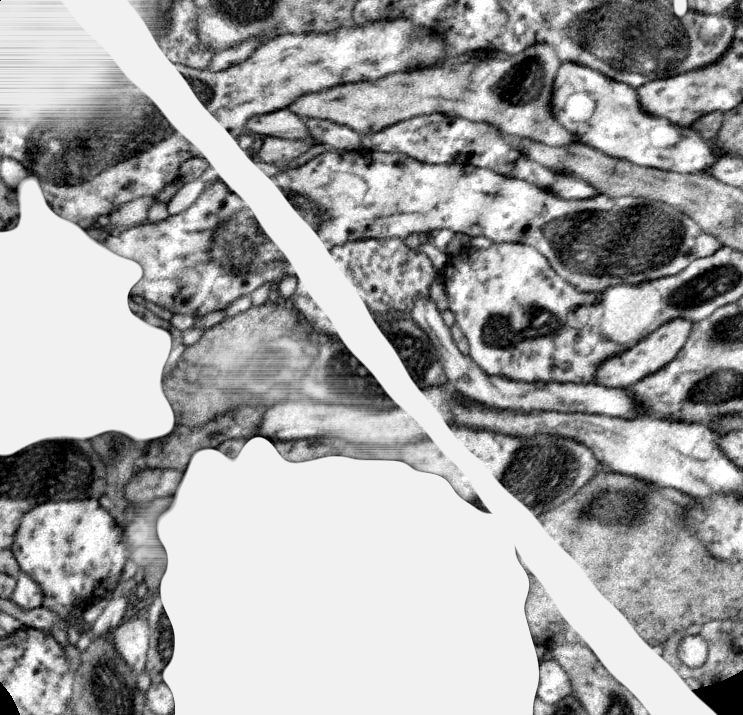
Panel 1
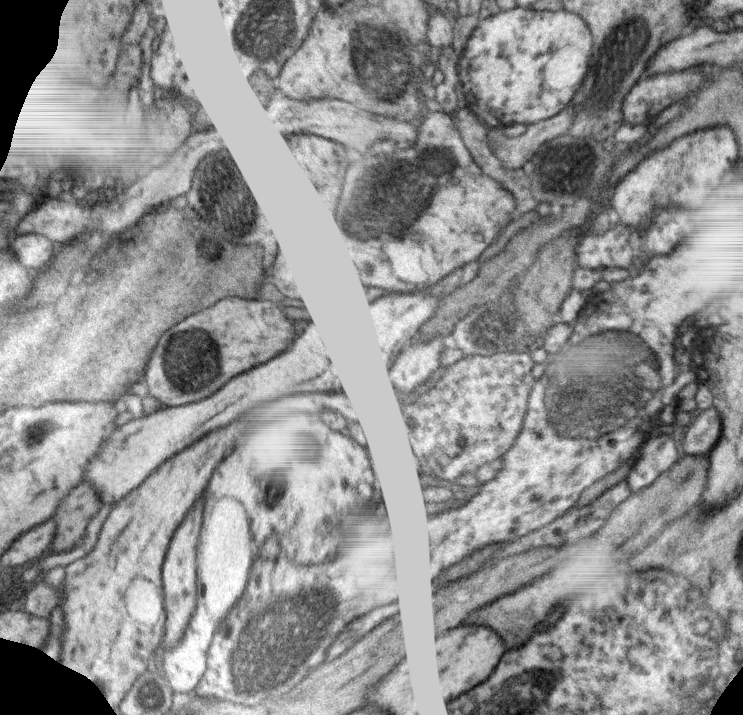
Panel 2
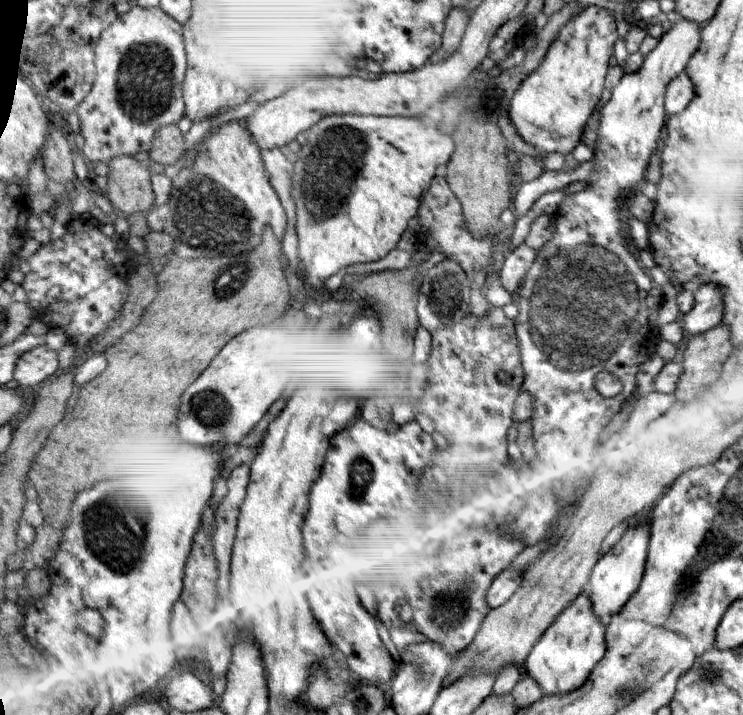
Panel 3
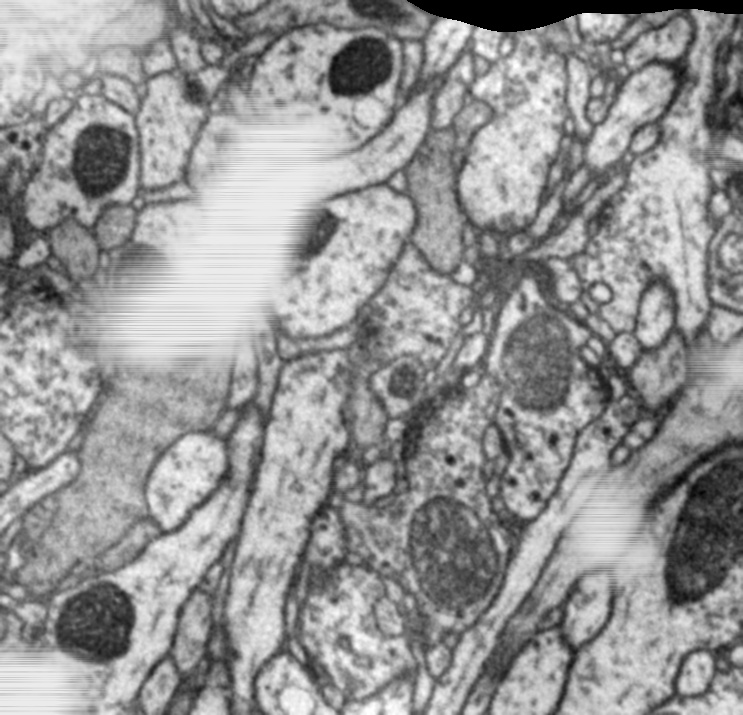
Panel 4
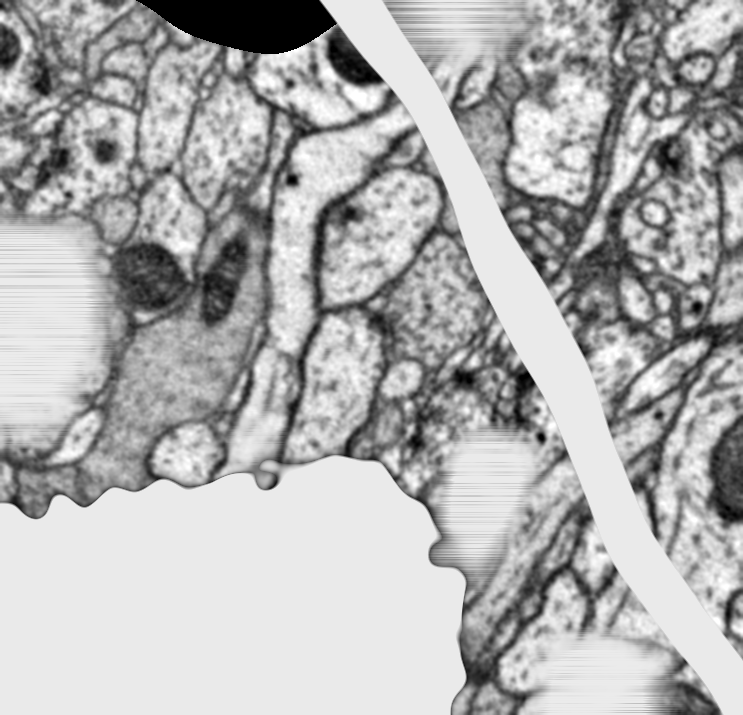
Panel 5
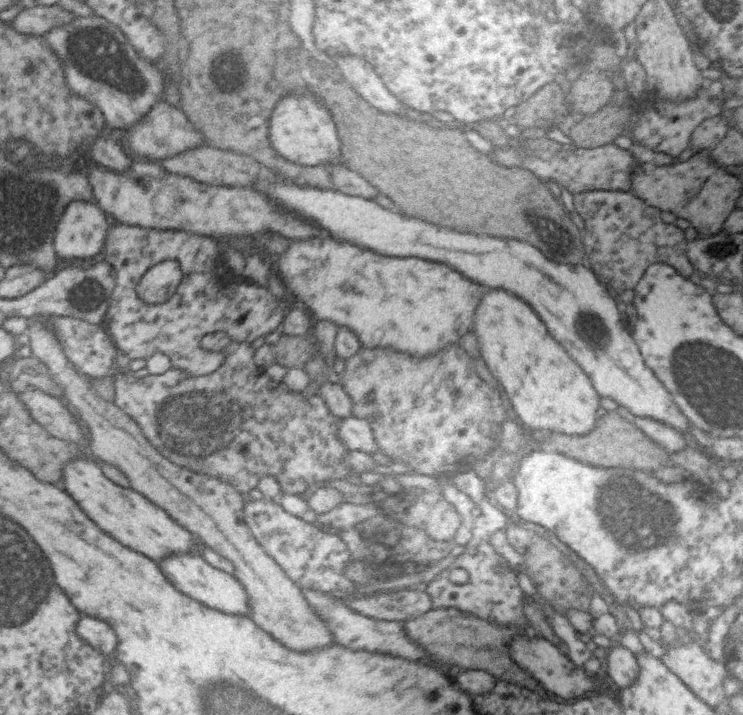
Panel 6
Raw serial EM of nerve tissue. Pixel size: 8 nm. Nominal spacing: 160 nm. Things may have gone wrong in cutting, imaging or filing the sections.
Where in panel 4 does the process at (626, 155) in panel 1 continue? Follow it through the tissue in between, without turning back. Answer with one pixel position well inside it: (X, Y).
(585, 612)

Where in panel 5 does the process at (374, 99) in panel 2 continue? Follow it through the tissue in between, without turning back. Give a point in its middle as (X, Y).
(175, 80)

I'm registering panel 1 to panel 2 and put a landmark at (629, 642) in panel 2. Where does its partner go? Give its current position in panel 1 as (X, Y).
(443, 8)

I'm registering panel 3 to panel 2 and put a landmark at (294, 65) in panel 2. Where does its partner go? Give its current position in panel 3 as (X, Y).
(187, 106)

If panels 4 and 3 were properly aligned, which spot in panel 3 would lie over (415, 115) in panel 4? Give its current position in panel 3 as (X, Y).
(466, 57)

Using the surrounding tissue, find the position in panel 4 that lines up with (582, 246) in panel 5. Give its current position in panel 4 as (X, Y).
(512, 291)

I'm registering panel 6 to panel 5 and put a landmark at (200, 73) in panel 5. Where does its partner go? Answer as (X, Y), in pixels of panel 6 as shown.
(689, 216)

